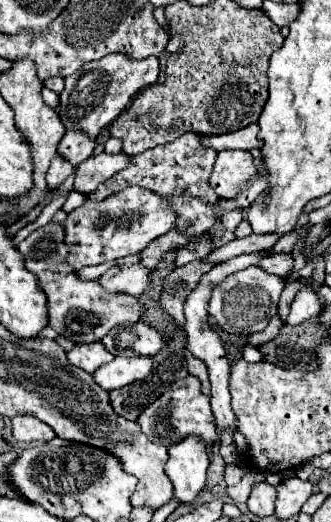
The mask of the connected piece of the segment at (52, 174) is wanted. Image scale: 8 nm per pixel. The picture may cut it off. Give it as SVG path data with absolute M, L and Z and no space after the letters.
M56 154L56 158L52 158L52 164L48 168L48 174L46 174L46 182L50 188L58 188L70 174L72 174L74 166L68 164L68 160L62 160L60 154Z

